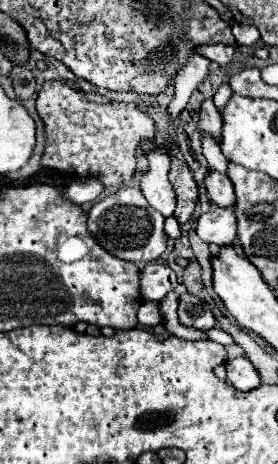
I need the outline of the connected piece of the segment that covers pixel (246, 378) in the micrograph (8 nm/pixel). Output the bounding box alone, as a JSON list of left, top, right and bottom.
[226,358,260,392]

